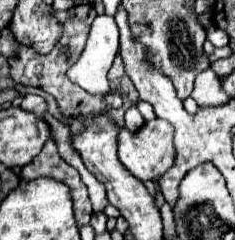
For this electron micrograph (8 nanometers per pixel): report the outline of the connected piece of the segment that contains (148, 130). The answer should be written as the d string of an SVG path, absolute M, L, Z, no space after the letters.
M164 119L146 121L146 125L138 133L130 133L126 127L122 127L118 137L118 157L124 163L124 167L140 181L156 181L174 165L176 149L172 139L174 139L174 127Z

